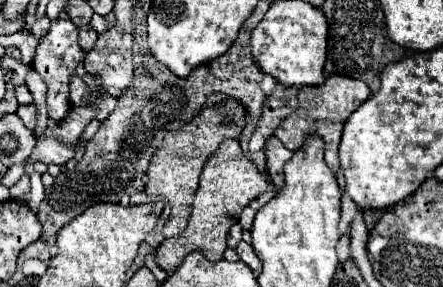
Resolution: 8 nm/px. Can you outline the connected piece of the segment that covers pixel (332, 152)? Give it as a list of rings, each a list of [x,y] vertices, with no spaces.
[[[330,75],[324,81],[324,85],[302,87],[300,89],[300,93],[298,93],[300,107],[290,117],[286,117],[286,123],[278,125],[274,135],[284,143],[284,147],[288,147],[290,151],[296,151],[304,143],[308,131],[316,133],[316,135],[320,133],[320,137],[326,143],[326,163],[336,173],[338,167],[340,167],[340,163],[338,163],[338,145],[340,145],[344,123],[350,117],[350,113],[356,111],[370,95],[372,95],[372,91],[368,89],[368,85],[364,81],[352,79],[352,77],[342,77],[342,75]]]

